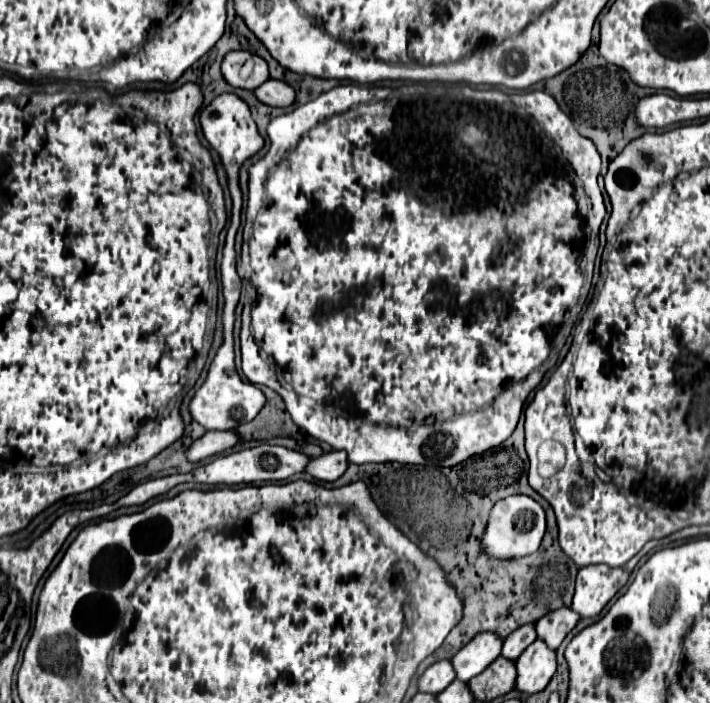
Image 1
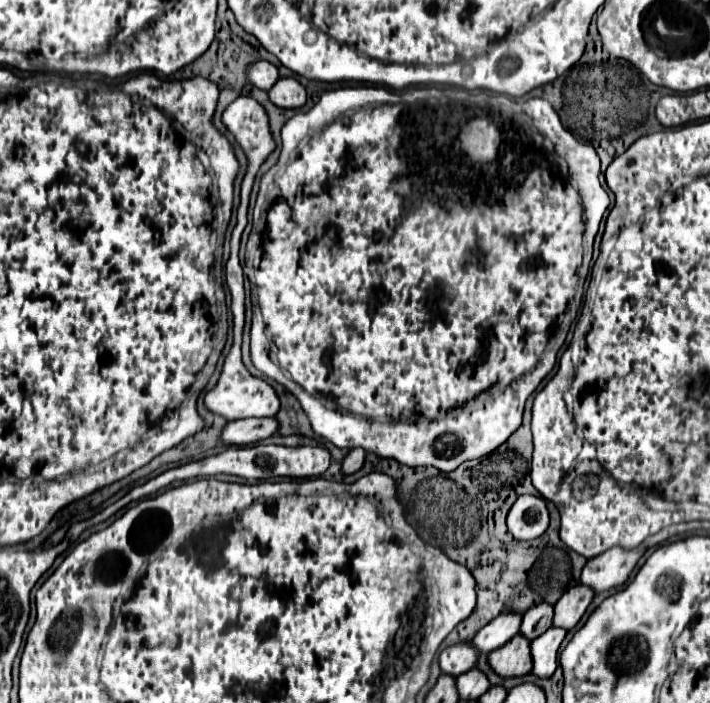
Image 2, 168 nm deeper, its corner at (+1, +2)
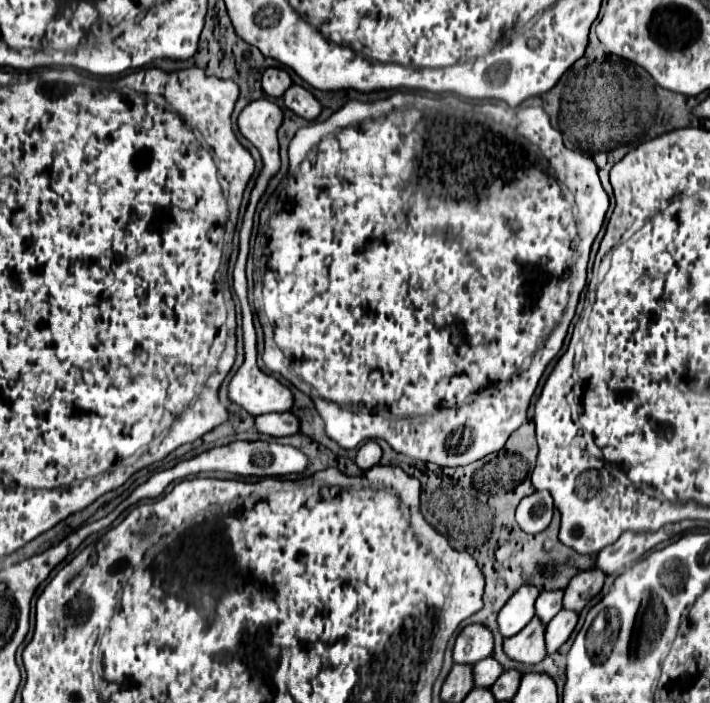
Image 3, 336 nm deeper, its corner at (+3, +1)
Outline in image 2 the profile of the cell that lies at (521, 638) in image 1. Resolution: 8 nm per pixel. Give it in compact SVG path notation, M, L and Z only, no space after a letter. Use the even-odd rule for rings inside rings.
M545 602L537 604L531 610L527 610L527 614L523 616L519 634L525 636L527 640L535 640L551 626L551 618L553 618L553 606Z

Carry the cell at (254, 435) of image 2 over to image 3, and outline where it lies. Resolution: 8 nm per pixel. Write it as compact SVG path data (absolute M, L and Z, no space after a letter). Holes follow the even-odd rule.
M267 413L255 419L255 429L273 437L287 437L299 433L299 417L295 413Z

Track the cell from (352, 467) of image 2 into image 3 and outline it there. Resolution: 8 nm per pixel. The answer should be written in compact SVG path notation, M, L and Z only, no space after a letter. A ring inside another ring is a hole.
M367 441L367 443L359 449L355 461L357 461L357 465L365 471L365 469L375 467L375 465L381 461L381 455L383 455L381 447L379 447L375 441Z

